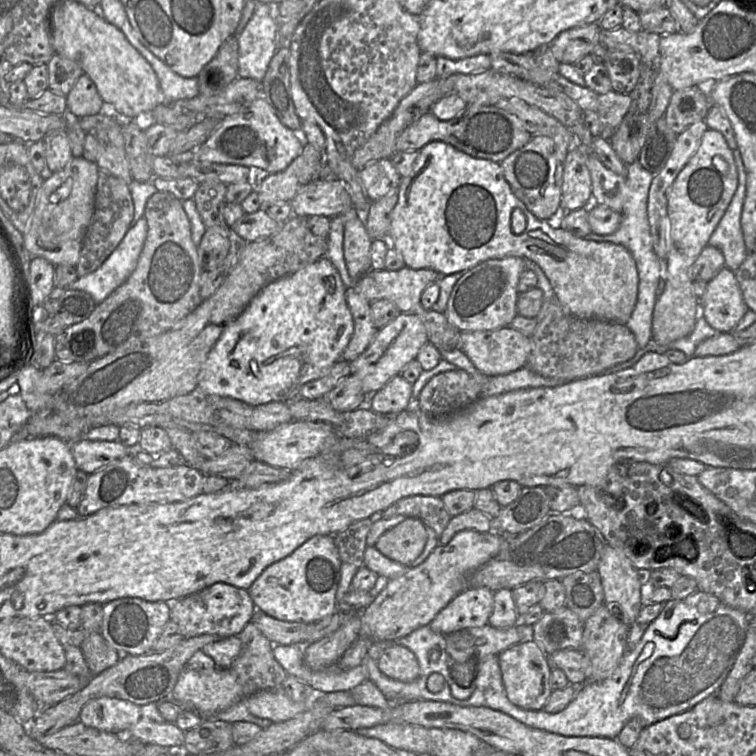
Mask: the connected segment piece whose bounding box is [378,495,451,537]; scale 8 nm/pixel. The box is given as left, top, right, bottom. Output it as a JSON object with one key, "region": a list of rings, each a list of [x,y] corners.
{"region":[[[424,495],[402,498],[378,516],[388,519],[397,515],[420,519],[425,525],[430,526],[438,537],[440,537],[451,519],[441,497]]]}

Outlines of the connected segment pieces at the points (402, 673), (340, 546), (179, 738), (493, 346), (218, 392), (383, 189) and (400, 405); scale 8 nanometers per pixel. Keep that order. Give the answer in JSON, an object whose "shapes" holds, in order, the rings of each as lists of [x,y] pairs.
{"shapes":[[[[399,645],[386,648],[377,660],[377,666],[386,677],[403,683],[413,682],[420,675],[415,654]]],[[[371,518],[358,520],[333,536],[342,562],[352,564],[357,568],[363,566],[364,551],[367,547],[366,537],[372,522]]],[[[141,717],[126,736],[143,744],[155,744],[170,750],[182,751],[185,733],[175,723],[155,722]]],[[[504,326],[493,330],[462,331],[459,348],[481,373],[486,376],[495,376],[525,367],[532,350],[532,342],[529,336],[513,327]]],[[[327,256],[299,269],[298,271],[267,284],[251,300],[245,310],[235,318],[222,332],[221,336],[209,352],[197,377],[197,389],[204,395],[229,397],[249,405],[262,405],[271,402],[286,402],[298,396],[299,389],[305,383],[315,380],[326,373],[335,362],[342,358],[354,332],[354,320],[346,301],[346,287],[342,282],[339,272]]],[[[381,159],[359,171],[365,194],[373,202],[398,191],[402,177],[391,159]]],[[[396,375],[370,397],[372,411],[394,416],[412,406],[413,388],[402,375]]]]}

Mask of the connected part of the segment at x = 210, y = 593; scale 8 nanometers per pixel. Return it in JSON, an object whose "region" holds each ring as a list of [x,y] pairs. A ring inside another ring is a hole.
{"region":[[[222,582],[215,583],[170,604],[170,621],[177,624],[185,639],[203,634],[216,635],[219,638],[238,636],[243,628],[252,621],[256,612],[248,590]]]}

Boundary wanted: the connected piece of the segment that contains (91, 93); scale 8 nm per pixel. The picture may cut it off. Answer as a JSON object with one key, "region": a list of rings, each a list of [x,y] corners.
{"region":[[[84,73],[66,96],[67,114],[72,119],[93,117],[101,111],[103,104],[94,82]]]}

